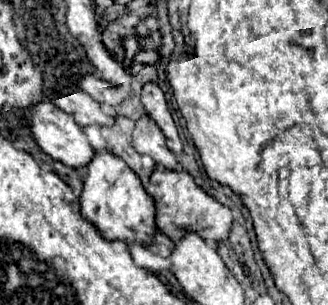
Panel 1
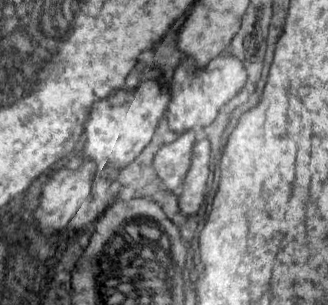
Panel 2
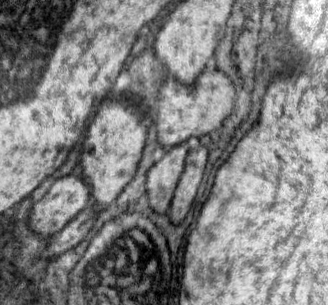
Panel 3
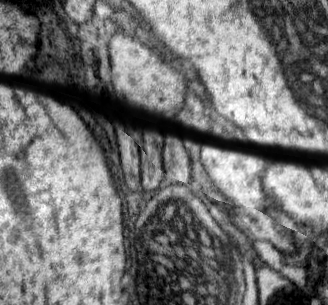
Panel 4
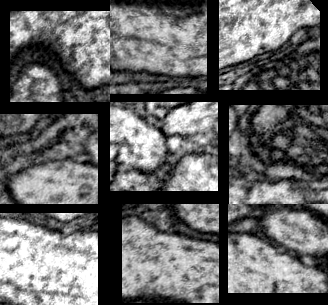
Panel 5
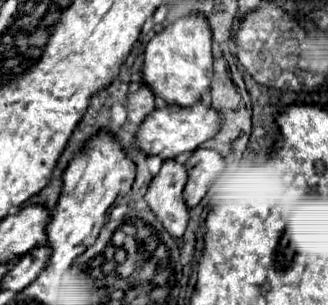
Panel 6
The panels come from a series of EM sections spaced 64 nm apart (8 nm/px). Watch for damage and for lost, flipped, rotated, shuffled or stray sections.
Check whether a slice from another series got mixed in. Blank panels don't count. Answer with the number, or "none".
none

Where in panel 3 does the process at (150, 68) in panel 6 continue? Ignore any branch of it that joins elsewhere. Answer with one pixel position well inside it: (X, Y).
(188, 41)

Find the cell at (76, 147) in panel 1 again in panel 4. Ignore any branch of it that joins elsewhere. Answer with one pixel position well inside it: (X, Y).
(288, 182)

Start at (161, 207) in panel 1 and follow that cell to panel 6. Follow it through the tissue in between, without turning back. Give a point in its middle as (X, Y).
(173, 131)

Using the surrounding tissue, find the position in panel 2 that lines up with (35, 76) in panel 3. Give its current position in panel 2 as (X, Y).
(28, 85)

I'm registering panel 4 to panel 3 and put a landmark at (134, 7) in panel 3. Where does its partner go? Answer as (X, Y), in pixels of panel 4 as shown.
(200, 42)

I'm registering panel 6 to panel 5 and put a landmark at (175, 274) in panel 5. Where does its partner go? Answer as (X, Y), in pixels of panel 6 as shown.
(46, 95)

